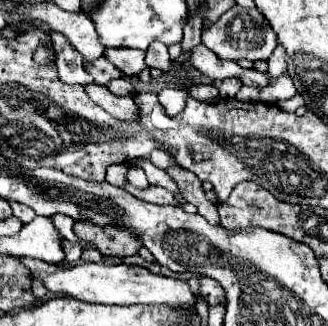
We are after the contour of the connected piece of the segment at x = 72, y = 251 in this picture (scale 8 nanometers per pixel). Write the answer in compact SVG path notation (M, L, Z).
M60 239L60 245L62 245L64 253L66 253L66 261L68 261L68 263L80 261L80 257L82 257L82 247L80 247L78 243L72 243L72 241L68 241L68 239Z

